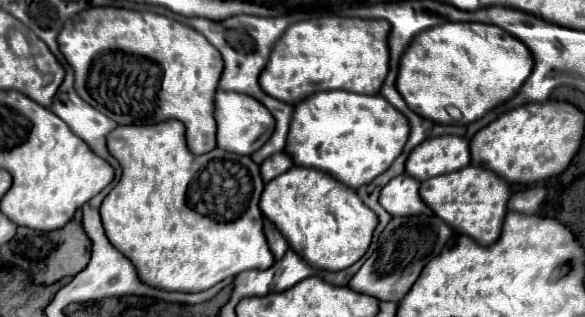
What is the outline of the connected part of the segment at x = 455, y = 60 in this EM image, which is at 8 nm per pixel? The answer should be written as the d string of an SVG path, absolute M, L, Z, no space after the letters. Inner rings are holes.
M446 22L412 40L400 60L396 86L416 114L440 124L470 124L510 100L530 76L532 66L528 46L510 32L494 26L484 38L484 24Z

